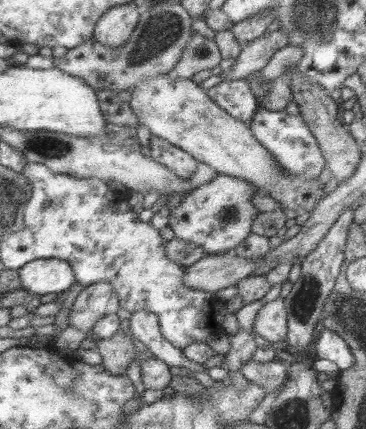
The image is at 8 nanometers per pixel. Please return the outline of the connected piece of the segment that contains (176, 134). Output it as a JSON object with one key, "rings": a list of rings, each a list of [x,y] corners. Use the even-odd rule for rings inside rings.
{"rings":[[[171,74],[157,79],[149,79],[149,81],[145,81],[145,84],[131,90],[128,98],[130,98],[131,106],[139,121],[150,127],[153,135],[165,138],[173,143],[173,146],[188,151],[189,154],[193,155],[193,158],[205,162],[205,164],[215,168],[218,173],[249,181],[258,190],[262,190],[263,196],[271,196],[275,201],[279,201],[282,210],[288,208],[299,214],[306,211],[313,212],[316,203],[325,196],[324,187],[321,186],[319,177],[301,179],[283,172],[273,154],[260,142],[257,142],[247,122],[229,115],[224,107],[220,107],[209,97],[207,90],[201,88],[197,82],[191,79],[174,77]]]}

